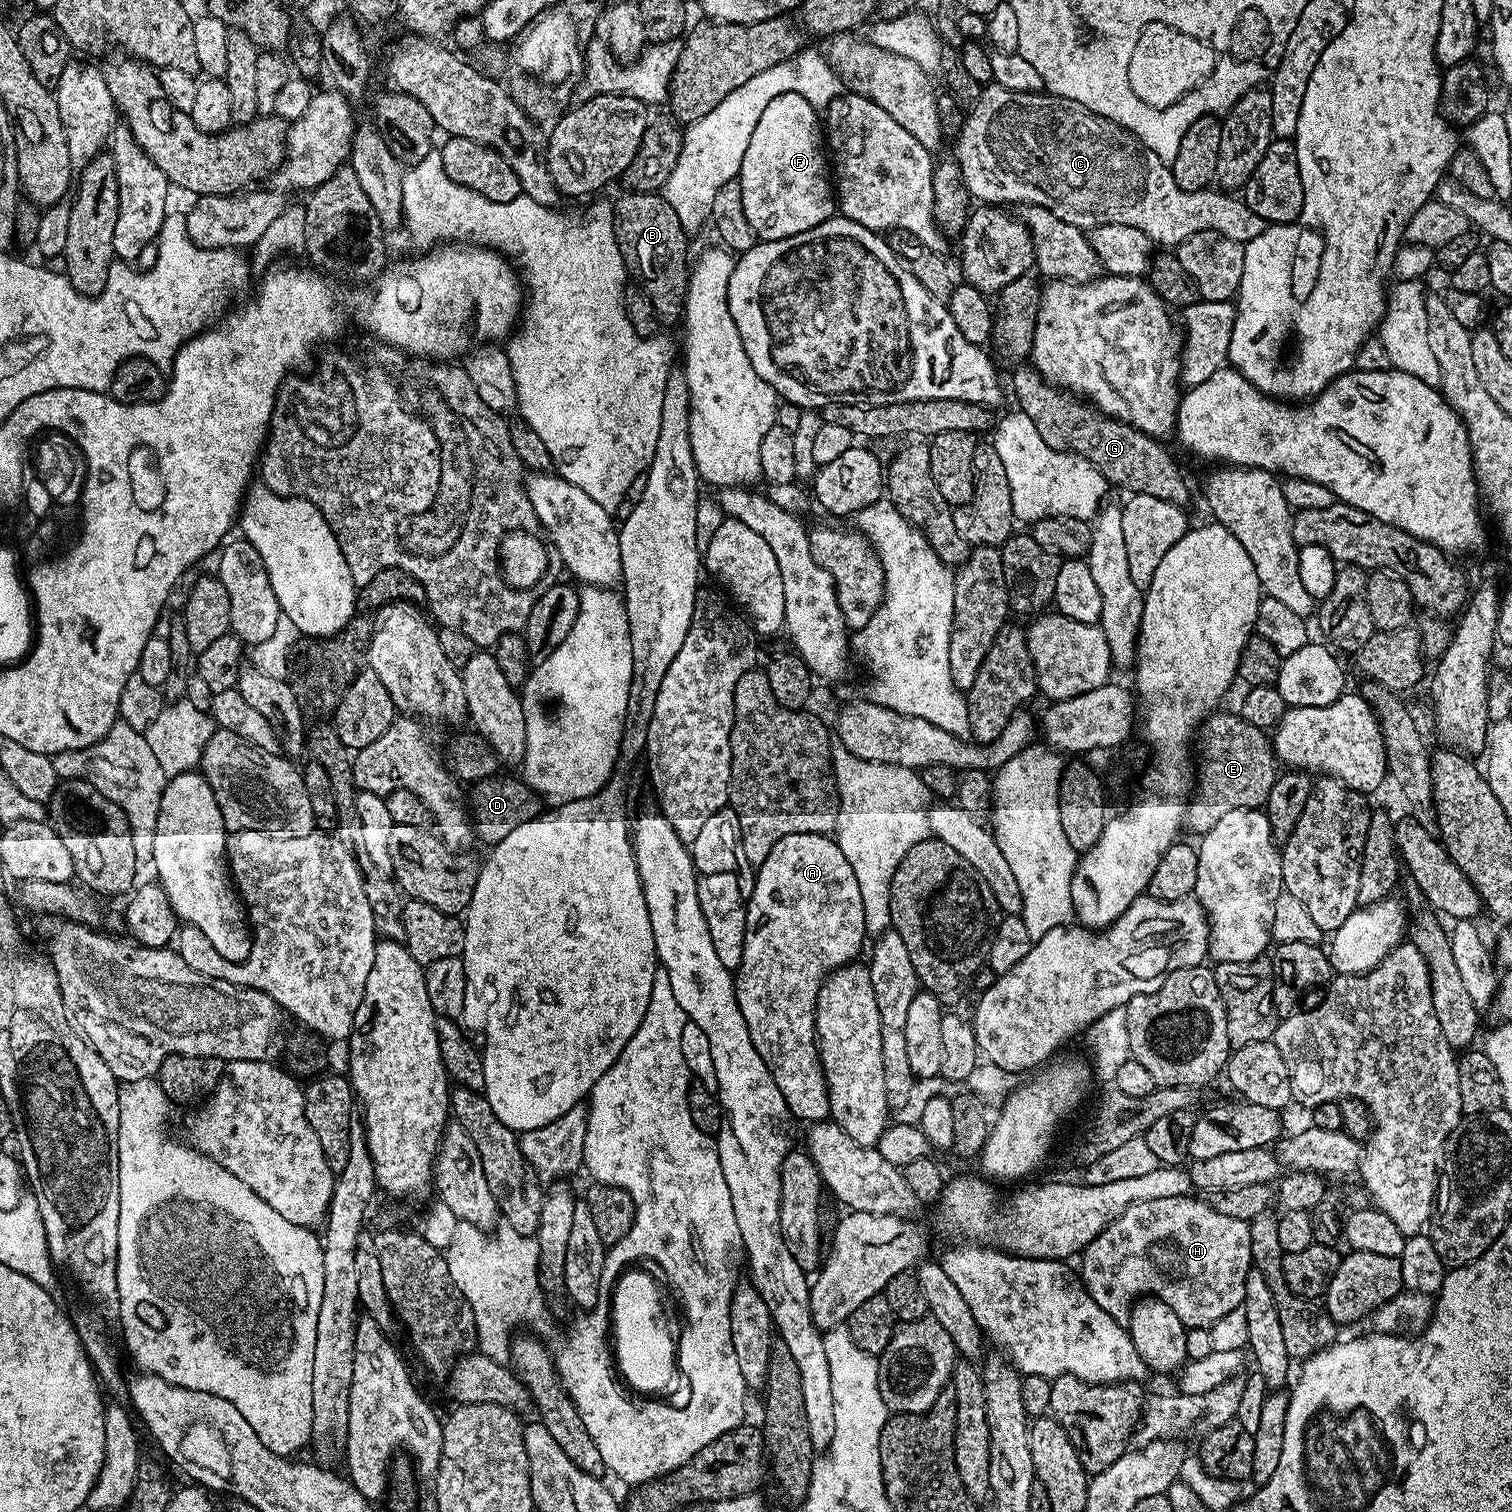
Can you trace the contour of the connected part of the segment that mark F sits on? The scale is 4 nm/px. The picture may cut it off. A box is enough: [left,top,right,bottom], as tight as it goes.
[740,92,836,240]

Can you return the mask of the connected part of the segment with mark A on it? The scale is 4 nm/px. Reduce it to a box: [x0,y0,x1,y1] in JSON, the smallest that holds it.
[734,832,866,1122]

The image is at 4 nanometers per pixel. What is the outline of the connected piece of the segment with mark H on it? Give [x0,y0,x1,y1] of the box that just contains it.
[1078,1194,1253,1329]

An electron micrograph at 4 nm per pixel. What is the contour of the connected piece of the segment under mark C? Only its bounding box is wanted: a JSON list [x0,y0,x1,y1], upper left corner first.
[954,82,1266,246]

